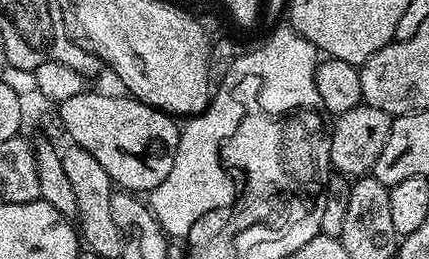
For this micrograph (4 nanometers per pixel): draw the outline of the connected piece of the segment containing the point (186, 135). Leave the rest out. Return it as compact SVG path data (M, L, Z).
M212 86L208 90L210 101L206 111L202 115L192 115L182 124L179 132L179 144L177 145L177 157L173 157L173 169L169 169L169 177L161 181L149 193L149 206L152 214L155 215L156 221L160 224L168 236L176 235L179 241L186 240L190 231L190 226L195 222L195 187L215 187L215 167L220 167L217 161L216 149L216 131L231 131L230 121L237 121L237 105L233 99L223 99L223 95L217 86Z

